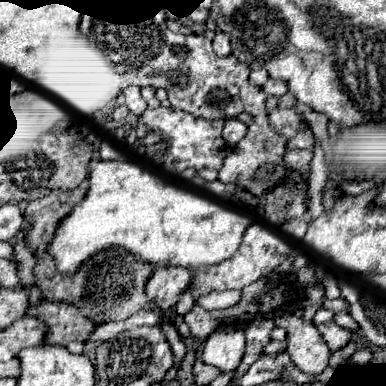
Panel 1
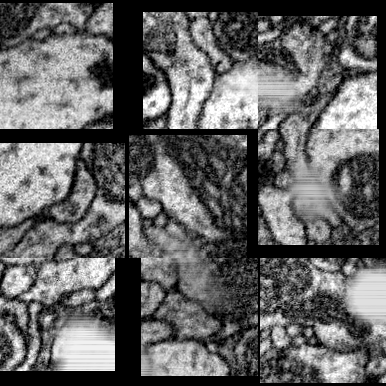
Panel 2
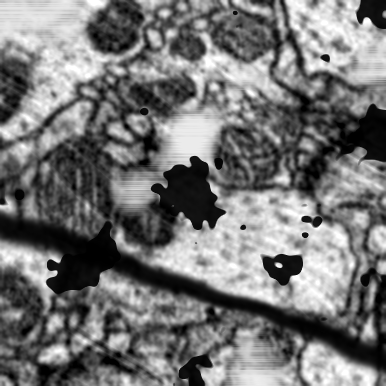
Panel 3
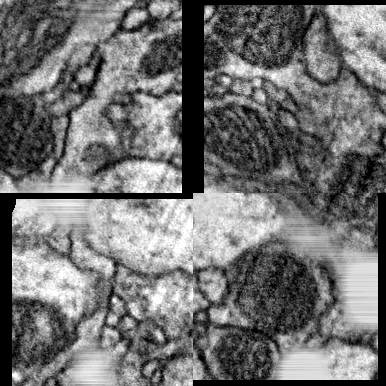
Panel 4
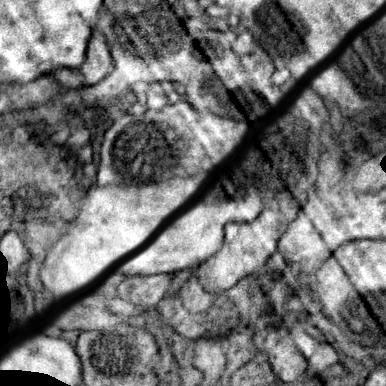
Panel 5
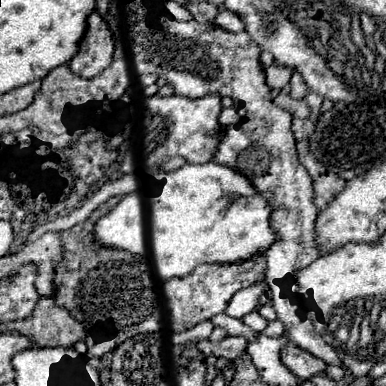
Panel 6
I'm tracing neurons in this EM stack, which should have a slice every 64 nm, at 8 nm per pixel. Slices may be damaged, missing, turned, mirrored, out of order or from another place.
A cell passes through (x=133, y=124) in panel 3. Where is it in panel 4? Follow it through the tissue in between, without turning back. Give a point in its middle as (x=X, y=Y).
(x=114, y=113)

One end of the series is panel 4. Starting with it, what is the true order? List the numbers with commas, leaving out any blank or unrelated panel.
4, 6, 2, 1, 5, 3

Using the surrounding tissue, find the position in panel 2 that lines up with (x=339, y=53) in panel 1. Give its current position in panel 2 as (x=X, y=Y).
(x=205, y=180)

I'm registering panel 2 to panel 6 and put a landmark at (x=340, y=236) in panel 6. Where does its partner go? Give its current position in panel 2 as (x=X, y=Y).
(x=232, y=118)

